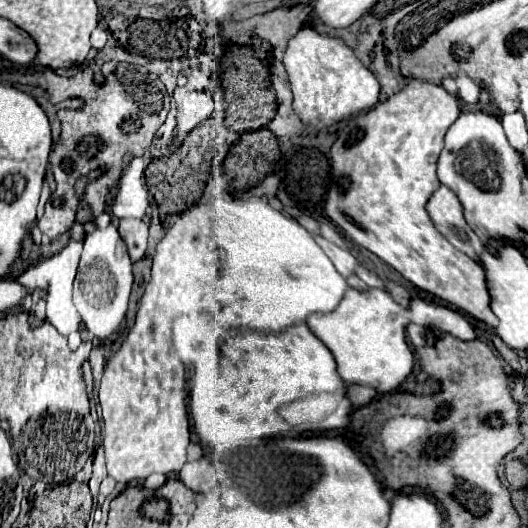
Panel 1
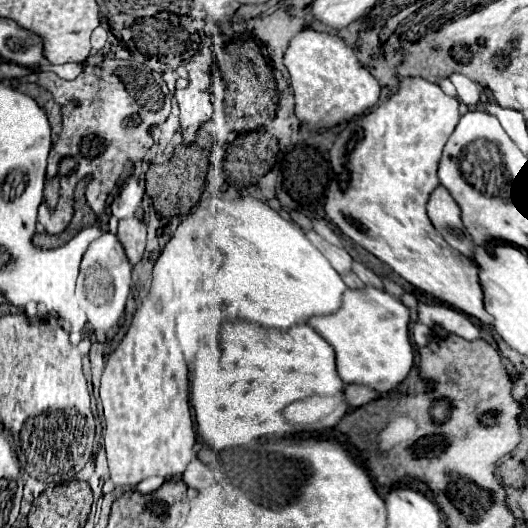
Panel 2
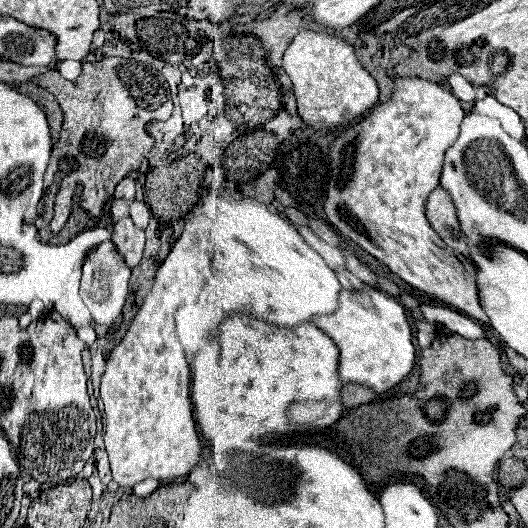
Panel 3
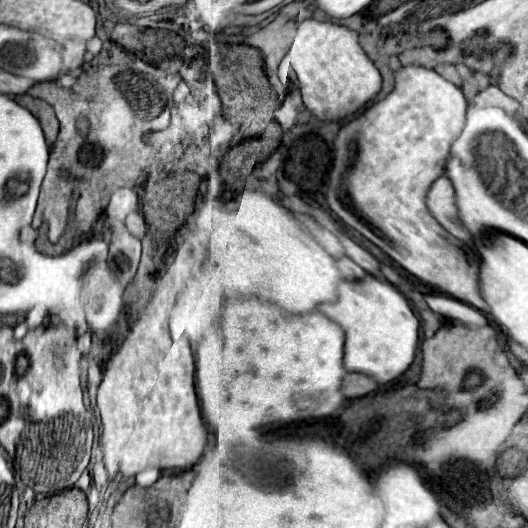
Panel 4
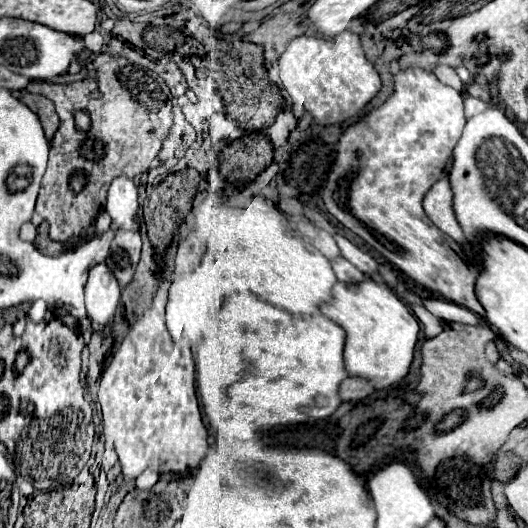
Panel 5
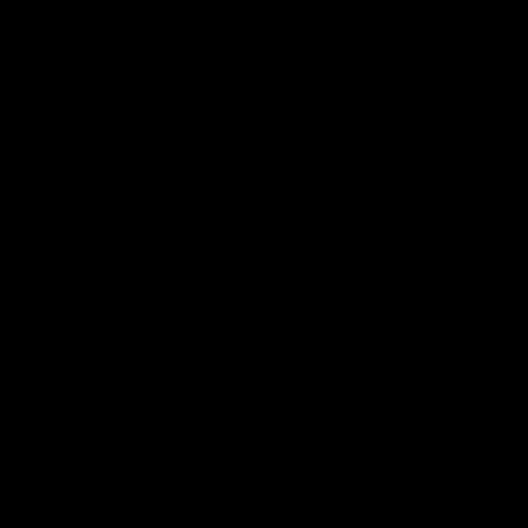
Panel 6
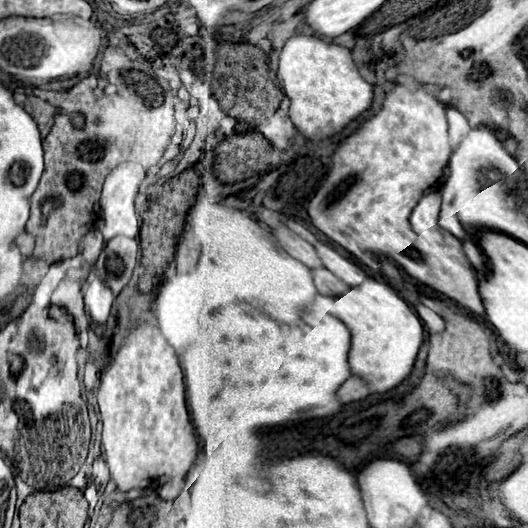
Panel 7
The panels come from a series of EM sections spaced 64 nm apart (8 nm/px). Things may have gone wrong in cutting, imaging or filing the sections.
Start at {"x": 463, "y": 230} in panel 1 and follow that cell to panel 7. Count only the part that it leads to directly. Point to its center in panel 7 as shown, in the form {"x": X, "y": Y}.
{"x": 424, "y": 219}

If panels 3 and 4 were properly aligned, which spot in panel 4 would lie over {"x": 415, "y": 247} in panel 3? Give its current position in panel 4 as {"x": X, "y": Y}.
{"x": 419, "y": 237}

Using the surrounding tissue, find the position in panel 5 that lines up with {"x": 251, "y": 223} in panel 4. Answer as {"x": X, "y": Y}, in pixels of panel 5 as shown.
{"x": 251, "y": 226}

